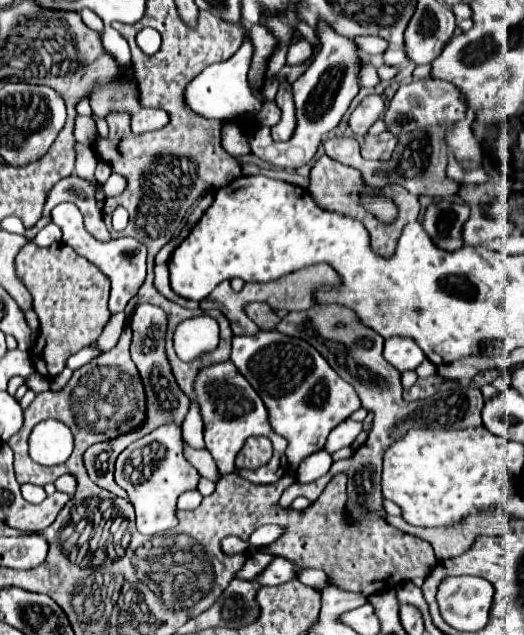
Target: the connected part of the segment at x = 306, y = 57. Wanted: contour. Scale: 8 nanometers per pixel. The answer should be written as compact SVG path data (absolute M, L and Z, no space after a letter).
M294 31L294 35L296 35L298 41L296 41L294 45L290 45L286 65L304 65L304 61L310 61L310 57L312 57L314 53L312 53L310 43L308 43L298 31Z

